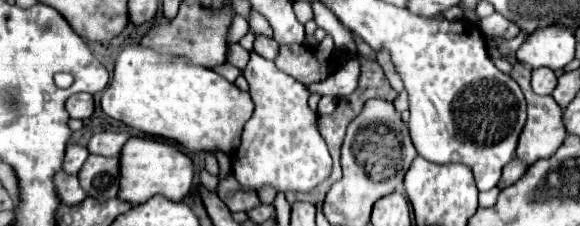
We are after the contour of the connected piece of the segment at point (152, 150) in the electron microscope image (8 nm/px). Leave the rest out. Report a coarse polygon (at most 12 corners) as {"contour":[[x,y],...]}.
{"contour":[[148,135],[120,153],[118,197],[144,203],[188,195],[194,161]]}

